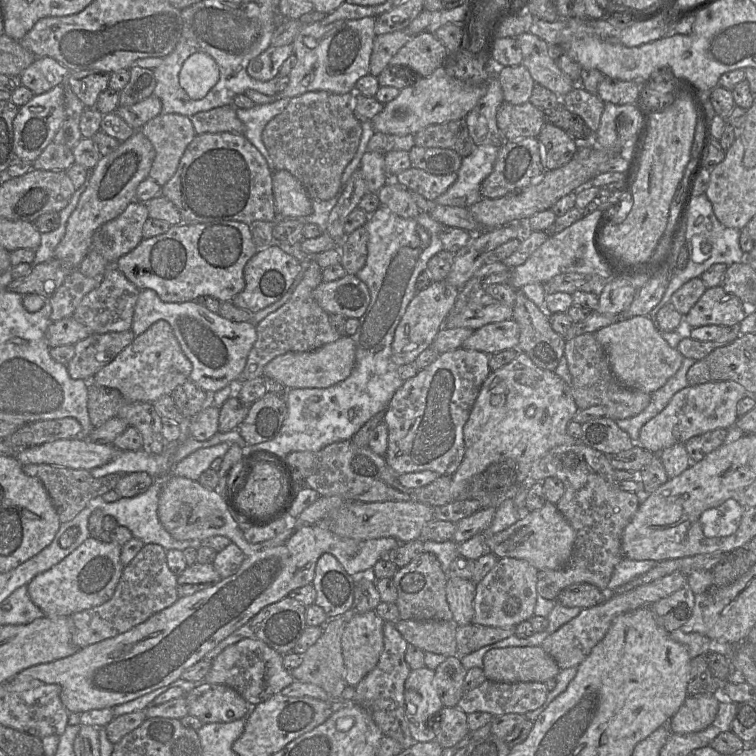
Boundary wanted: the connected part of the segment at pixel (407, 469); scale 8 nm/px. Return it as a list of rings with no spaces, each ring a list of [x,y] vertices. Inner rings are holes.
[[[460,347],[440,354],[432,364],[403,382],[385,412],[385,423],[388,427],[386,461],[396,475],[429,470],[439,476],[452,476],[457,471],[465,453],[464,426],[482,384],[491,372],[489,357],[487,353]]]

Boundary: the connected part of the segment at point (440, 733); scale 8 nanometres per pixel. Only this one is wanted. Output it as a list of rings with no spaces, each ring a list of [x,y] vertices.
[[[444,707],[439,713],[439,723],[434,728],[435,740],[444,748],[450,748],[461,741],[470,731],[467,714],[458,707]]]

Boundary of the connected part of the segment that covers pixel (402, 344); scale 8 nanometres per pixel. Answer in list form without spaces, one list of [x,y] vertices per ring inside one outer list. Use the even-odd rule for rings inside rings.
[[[446,281],[432,282],[427,288],[415,294],[399,322],[392,343],[392,360],[399,367],[413,364],[416,358],[428,347],[450,315],[458,290]]]

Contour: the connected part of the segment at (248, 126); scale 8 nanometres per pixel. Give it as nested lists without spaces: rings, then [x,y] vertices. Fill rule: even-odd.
[[[281,98],[269,104],[255,104],[249,109],[236,109],[239,120],[245,126],[243,135],[258,149],[273,173],[274,163],[262,141],[262,132],[271,119],[284,111],[289,101],[290,98]]]

